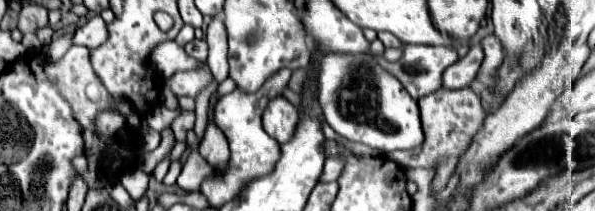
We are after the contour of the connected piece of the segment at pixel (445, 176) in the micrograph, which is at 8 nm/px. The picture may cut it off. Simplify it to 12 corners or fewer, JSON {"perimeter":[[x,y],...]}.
{"perimeter":[[471,87],[419,99],[423,145],[387,157],[447,185],[487,113]]}

